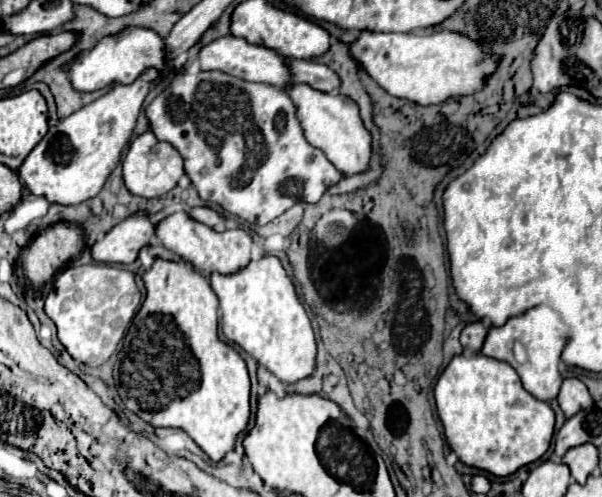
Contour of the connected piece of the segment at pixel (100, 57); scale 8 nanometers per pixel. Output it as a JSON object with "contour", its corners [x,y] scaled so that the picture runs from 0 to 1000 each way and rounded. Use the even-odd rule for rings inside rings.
{"contour":[[[216,54],[196,70],[173,74],[156,99],[146,107],[136,107],[113,131],[113,147],[120,159],[123,179],[130,183],[163,183],[176,171],[193,171],[193,167],[213,167],[223,163],[239,139],[259,131],[266,139],[266,159],[276,155],[289,135],[272,131],[272,82],[249,58],[229,58]]]}

